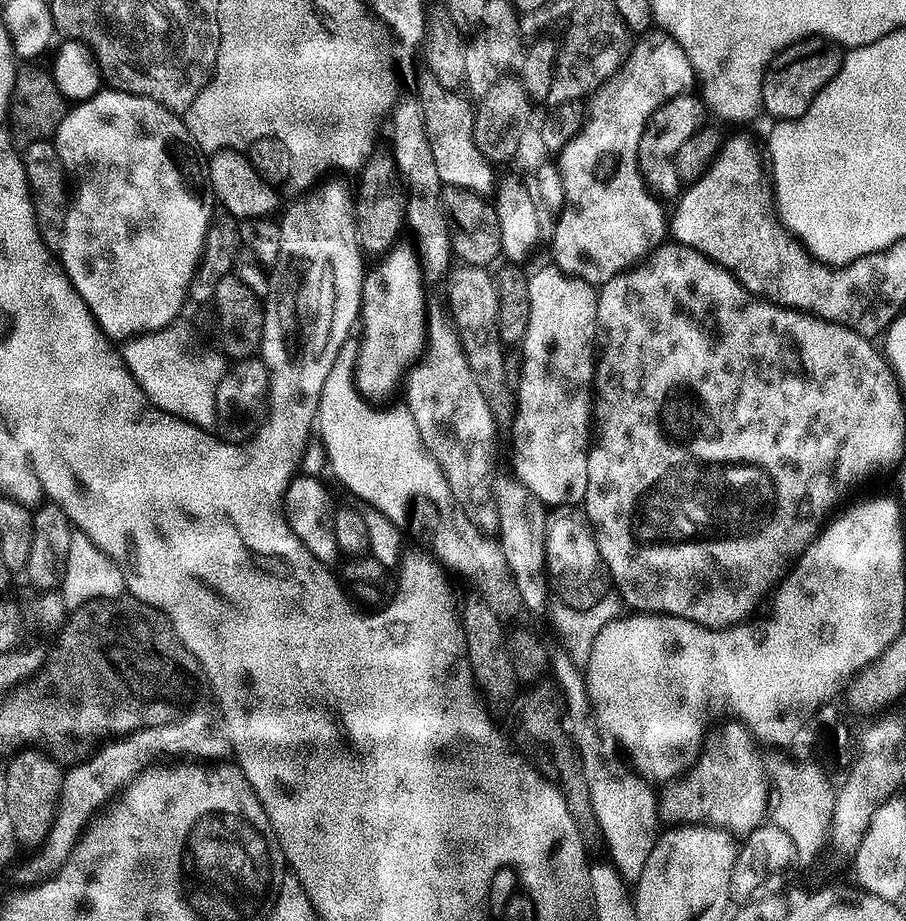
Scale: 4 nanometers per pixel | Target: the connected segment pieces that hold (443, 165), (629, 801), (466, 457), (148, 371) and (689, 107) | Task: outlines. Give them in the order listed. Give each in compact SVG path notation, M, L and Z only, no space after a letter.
M425 75L420 84L420 114L424 118L424 130L430 144L430 154L434 156L434 167L438 170L441 185L450 188L463 188L466 192L487 197L497 187L497 169L492 161L487 160L478 150L476 135L472 132L474 123L473 109L468 109L464 100L459 100L456 94L443 88L431 75Z
M557 650L551 653L550 676L564 698L564 732L580 753L582 770L588 779L594 824L600 827L608 843L608 850L612 854L610 860L616 871L625 881L634 882L642 874L642 866L646 866L646 858L650 858L650 850L654 850L656 845L657 793L653 785L625 759L616 741L597 724L584 673L568 657L567 652Z
M443 307L427 309L426 347L419 359L407 369L402 392L403 388L403 399L410 414L414 414L418 434L428 453L436 459L438 466L442 466L442 474L456 503L470 519L478 521L483 531L495 533L500 527L498 510L490 505L494 500L492 486L498 472L498 425L492 416L492 407L486 402L482 390L478 390L478 382L474 382L474 374L470 374L460 337Z
M180 318L158 332L123 341L118 351L152 407L199 428L212 430L216 428L216 395L226 371L226 357L208 344L203 344L195 330Z
M685 94L665 102L648 120L642 134L642 142L638 142L638 162L640 171L644 173L644 181L657 197L679 197L682 191L682 181L676 172L674 158L678 150L682 150L683 144L690 142L693 134L705 127L704 116L706 117L705 101L700 96L696 97L696 94Z

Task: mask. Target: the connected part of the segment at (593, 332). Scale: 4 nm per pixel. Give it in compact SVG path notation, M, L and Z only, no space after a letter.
M555 266L540 268L536 273L528 276L528 289L530 290L530 322L526 326L526 334L522 351L524 351L524 365L519 365L520 383L515 389L516 410L510 420L512 428L512 468L515 479L524 484L532 492L533 496L545 506L551 504L568 504L571 500L583 501L586 494L586 462L590 447L590 425L594 420L594 345L598 340L596 327L596 297L597 289L593 285L579 280L576 276L568 276Z

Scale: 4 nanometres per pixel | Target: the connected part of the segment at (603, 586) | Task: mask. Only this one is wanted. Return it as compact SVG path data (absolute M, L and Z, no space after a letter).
M583 515L555 516L548 521L546 530L546 566L548 582L555 599L573 610L586 610L594 606L608 591L608 570L602 562L602 554L592 536L592 528Z

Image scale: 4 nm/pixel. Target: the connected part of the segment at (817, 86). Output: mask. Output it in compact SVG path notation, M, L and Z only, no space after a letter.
M805 38L797 44L782 49L773 58L762 78L763 111L769 112L773 121L796 120L814 102L814 98L838 74L840 64L844 61L844 52L839 44L828 38Z

